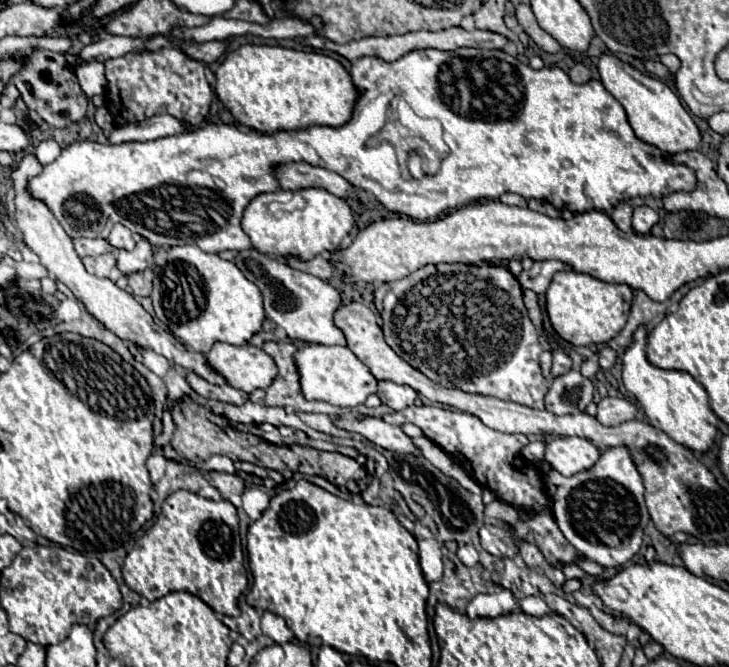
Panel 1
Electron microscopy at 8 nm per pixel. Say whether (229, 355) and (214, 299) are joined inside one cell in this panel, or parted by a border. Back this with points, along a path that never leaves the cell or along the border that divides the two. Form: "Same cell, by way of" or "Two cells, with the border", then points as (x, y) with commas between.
Two cells, with the border (205, 355), (212, 349), (212, 346), (216, 342), (227, 342), (228, 344), (233, 344), (236, 346), (246, 344)

